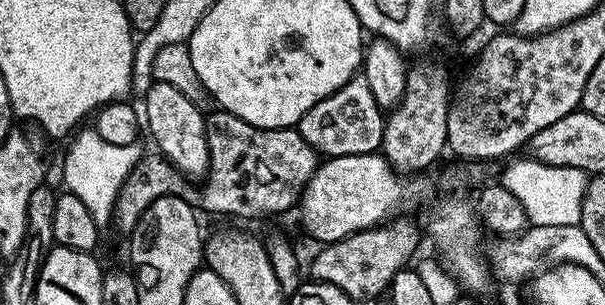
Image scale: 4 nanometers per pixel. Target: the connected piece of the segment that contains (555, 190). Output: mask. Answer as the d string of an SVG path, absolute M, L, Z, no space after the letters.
M532 158L510 159L499 182L523 204L532 226L571 226L581 223L581 203L585 197L586 173L578 168L560 168Z

